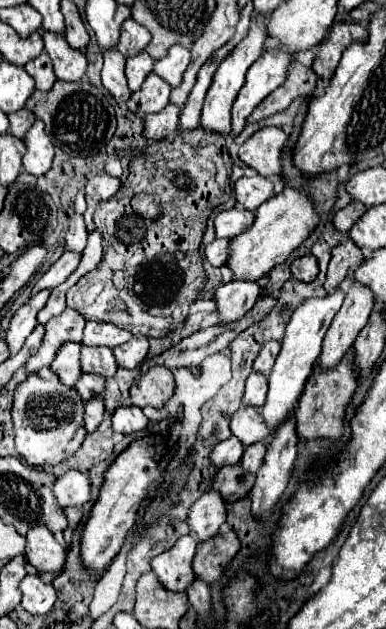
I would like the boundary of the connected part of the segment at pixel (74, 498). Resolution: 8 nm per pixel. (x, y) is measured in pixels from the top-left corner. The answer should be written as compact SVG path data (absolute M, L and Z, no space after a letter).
M80 471L64 473L56 485L54 495L60 507L84 507L90 501L90 483Z

